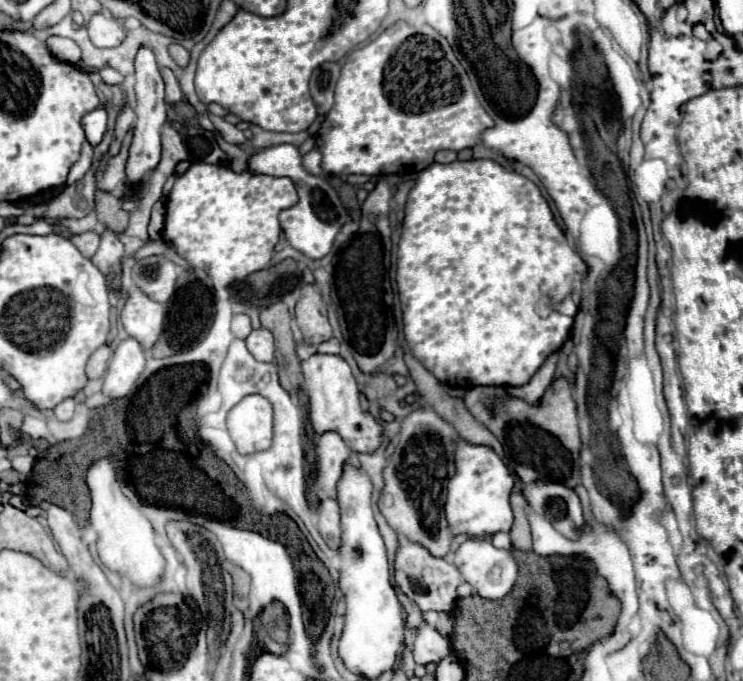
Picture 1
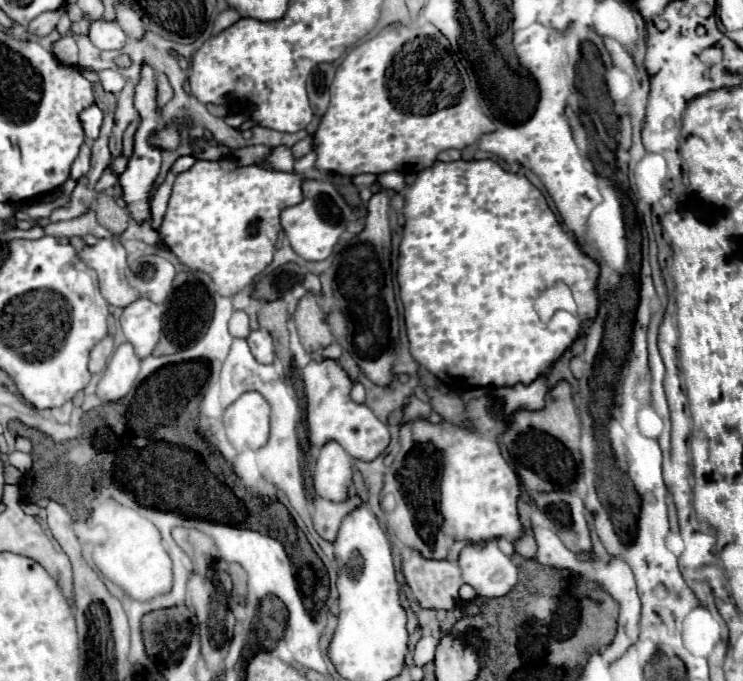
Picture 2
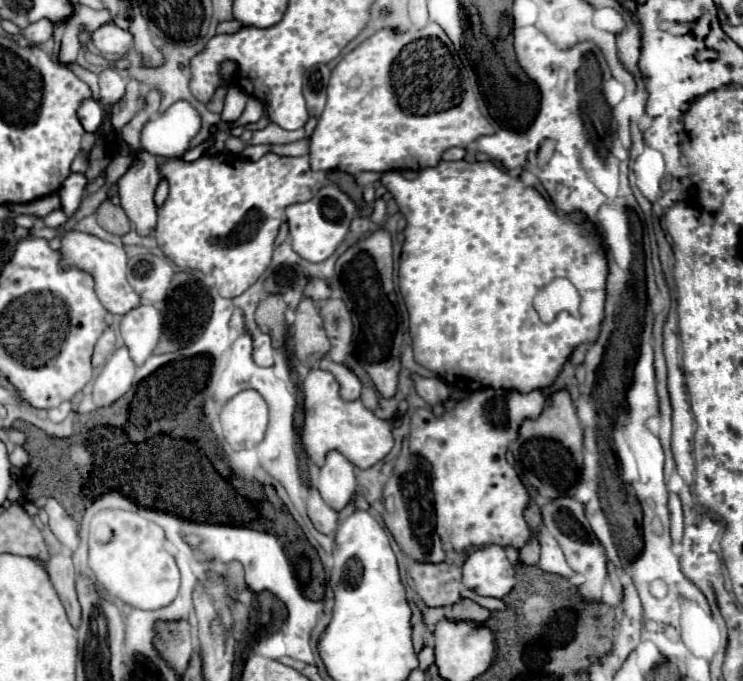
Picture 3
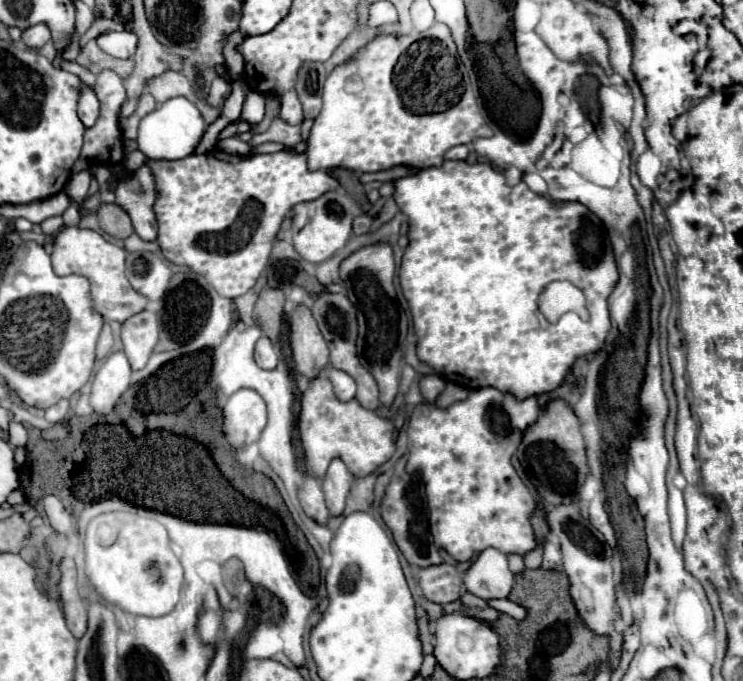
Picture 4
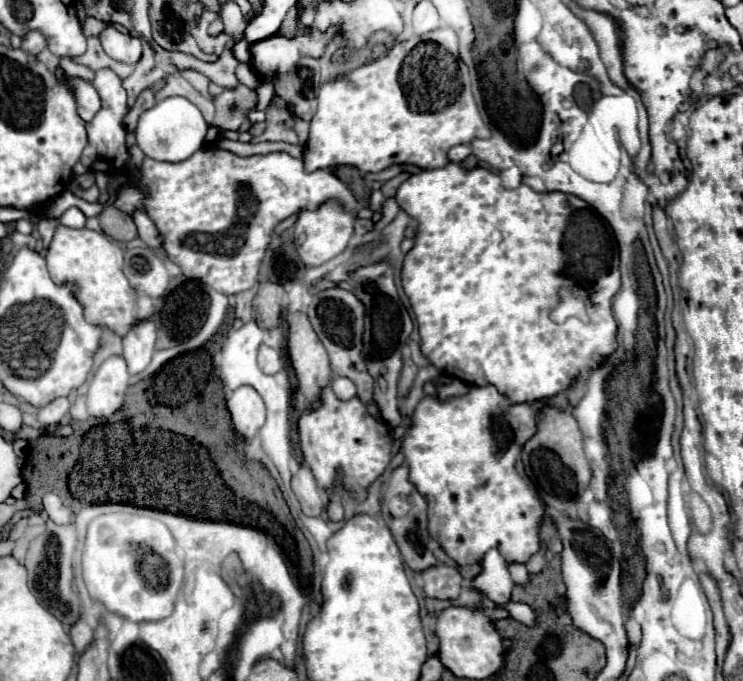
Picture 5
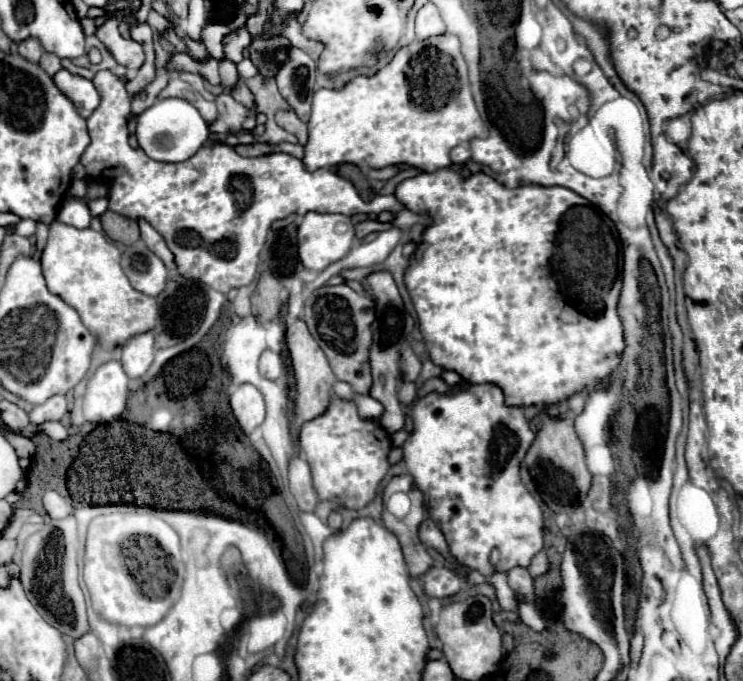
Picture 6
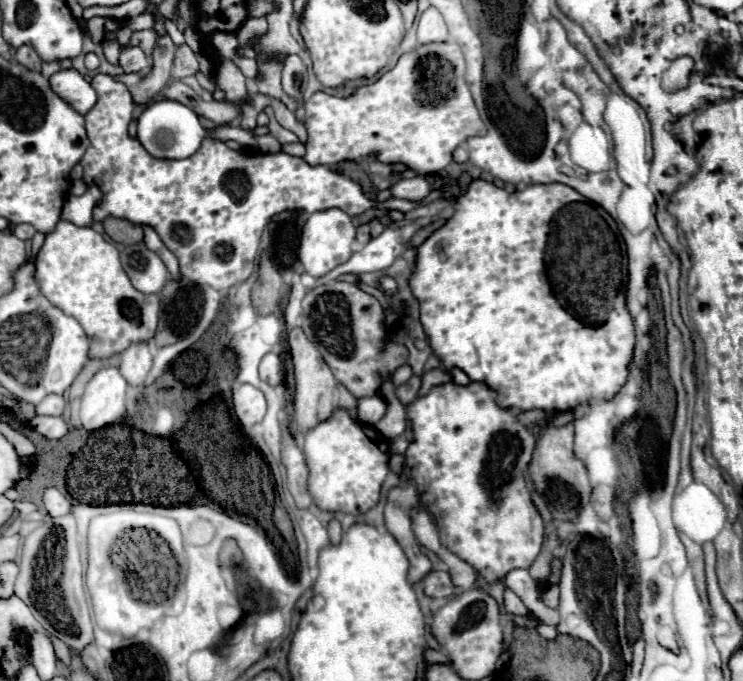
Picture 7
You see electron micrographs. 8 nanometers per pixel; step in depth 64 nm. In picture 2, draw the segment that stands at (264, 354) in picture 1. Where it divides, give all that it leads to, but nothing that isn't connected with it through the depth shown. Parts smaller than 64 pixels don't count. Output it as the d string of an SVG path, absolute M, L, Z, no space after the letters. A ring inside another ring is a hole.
M254 330L248 336L248 346L252 356L260 362L260 364L270 364L274 362L274 342L272 336L264 330Z

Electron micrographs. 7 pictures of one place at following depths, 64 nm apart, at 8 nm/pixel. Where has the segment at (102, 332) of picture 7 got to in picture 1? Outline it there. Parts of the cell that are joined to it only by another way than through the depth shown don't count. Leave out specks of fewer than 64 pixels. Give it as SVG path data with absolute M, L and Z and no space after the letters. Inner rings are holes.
M106 228L100 234L100 248L94 254L92 262L100 268L100 272L104 272L104 276L108 280L112 280L112 284L116 288L120 286L118 274L120 274L120 266L122 266L122 254L124 254L124 248L122 248L118 234L112 232L110 228Z

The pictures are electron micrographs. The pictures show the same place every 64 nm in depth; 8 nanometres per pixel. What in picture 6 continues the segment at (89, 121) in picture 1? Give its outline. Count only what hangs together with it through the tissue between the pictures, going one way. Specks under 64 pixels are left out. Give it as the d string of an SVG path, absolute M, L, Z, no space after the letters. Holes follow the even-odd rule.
M64 68L54 74L54 80L56 80L56 86L74 102L78 114L82 118L90 118L92 112L100 104L100 96L98 96L94 84L82 76L70 74Z

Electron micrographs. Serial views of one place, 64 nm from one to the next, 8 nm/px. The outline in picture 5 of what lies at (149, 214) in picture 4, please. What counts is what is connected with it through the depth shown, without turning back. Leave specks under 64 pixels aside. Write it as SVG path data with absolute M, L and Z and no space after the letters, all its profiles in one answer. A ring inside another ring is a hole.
M138 208L134 210L132 214L134 218L134 224L138 228L138 236L152 248L152 250L160 250L162 248L162 240L160 240L160 234L156 230L156 224L150 220L150 216L146 214L144 208Z

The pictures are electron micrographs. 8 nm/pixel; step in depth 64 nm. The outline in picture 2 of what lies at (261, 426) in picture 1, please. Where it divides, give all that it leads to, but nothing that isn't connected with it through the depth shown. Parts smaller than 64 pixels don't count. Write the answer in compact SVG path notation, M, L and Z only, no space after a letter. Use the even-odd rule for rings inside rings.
M246 392L226 408L224 426L238 452L258 450L270 436L270 404L258 392Z

